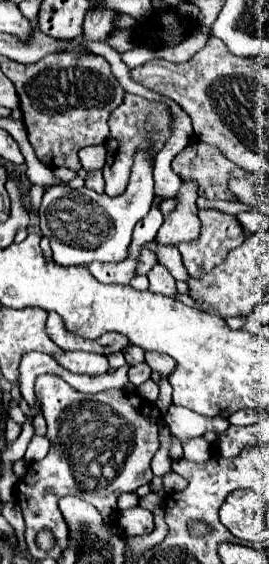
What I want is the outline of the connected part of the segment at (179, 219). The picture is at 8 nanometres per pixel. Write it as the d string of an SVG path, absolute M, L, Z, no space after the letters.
M183 182L177 194L177 208L165 216L163 226L157 232L157 242L165 246L177 246L199 238L199 216L197 216L197 192L193 182Z

